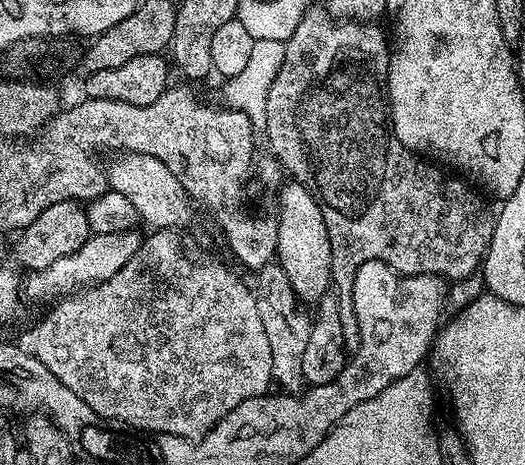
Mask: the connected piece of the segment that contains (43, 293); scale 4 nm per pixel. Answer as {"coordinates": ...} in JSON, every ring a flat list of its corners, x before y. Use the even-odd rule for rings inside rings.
{"coordinates":[[138,230,129,232,121,232,120,234,94,234,88,242,84,242,84,246,80,246,80,250,76,250,72,254,68,254,64,258,56,258,56,262,52,262,52,266,40,268,29,273,30,276,24,280,24,296,30,300,50,300,57,301,59,298,66,298,71,294,77,294,90,287,91,284,99,284,108,278,112,278,112,274,116,274,116,270,120,270,120,266,124,266,124,262,128,262,132,258,132,254,136,254,136,250,140,250,144,236]]}

